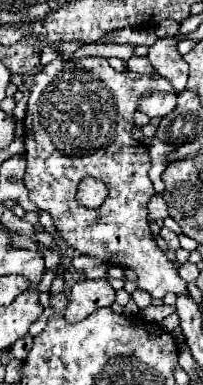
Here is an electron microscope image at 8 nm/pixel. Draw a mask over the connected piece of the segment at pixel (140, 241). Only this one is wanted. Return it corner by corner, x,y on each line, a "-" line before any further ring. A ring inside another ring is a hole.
81,58
81,60
53,60
51,64
47,64
41,72
37,72
35,76
31,76
29,80
23,82
23,94
27,98
27,116
25,116
25,156
27,156
27,170
25,170
25,186
29,190
29,200
33,204
37,204
37,208
45,210
51,214
59,234
69,242
71,248
79,250
81,254
85,256
93,256
93,258
99,258
99,260
105,260
105,262
111,262
115,266
121,266
121,268
131,268
135,270
137,274
137,286
145,292
149,292
153,298
163,298
167,292
173,292
173,294
187,294
187,284
183,282
183,278
177,274
177,268
167,260
165,252
157,246
157,242
151,238
151,230
149,230
149,222
147,222
147,202
151,200
153,196
153,182
149,180
149,168
151,168
151,158
149,158
149,150
133,138
133,128
135,128
135,120
133,120
133,114
137,112
137,106
139,106
139,98
145,94
145,92
171,92
173,86
159,74
155,76
145,76
145,74
135,74
135,72
115,72
109,62
105,58
-
85,176
93,176
93,178
99,178
107,184
109,188
109,196
105,200
105,204
97,210
89,210
85,206
79,206
75,202
75,194
77,194
77,184
85,178

